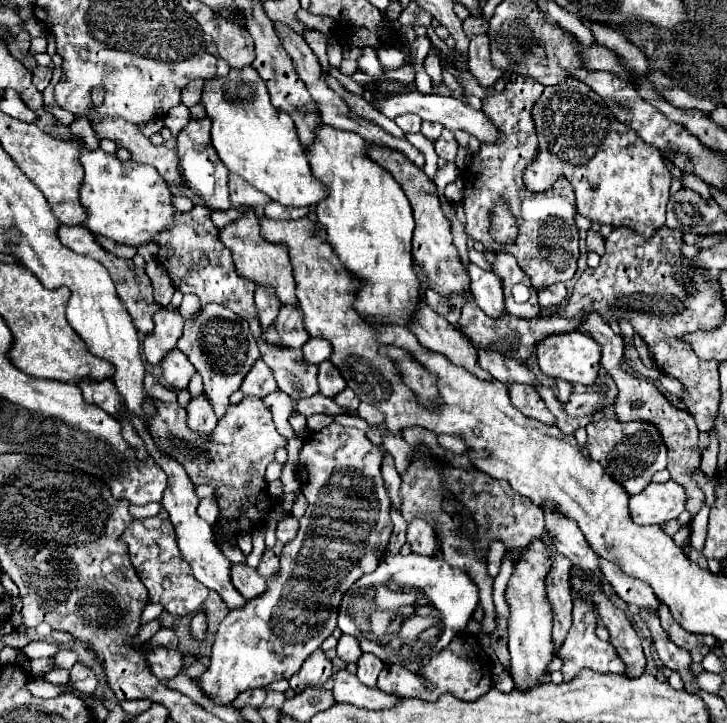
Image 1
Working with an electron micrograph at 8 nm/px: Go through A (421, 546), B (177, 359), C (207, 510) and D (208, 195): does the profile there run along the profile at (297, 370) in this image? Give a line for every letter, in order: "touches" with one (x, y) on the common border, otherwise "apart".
A: apart
B: apart
C: apart
D: apart

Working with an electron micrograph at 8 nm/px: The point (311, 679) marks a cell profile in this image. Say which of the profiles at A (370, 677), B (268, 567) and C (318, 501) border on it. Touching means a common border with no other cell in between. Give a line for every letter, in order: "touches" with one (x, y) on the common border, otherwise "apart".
A: apart
B: apart
C: touches (303, 663)

